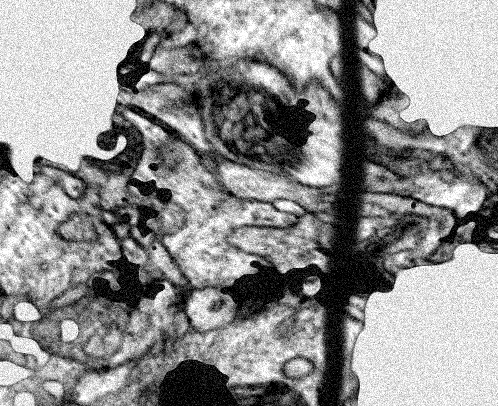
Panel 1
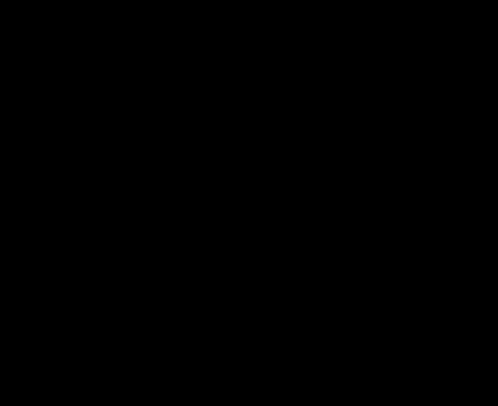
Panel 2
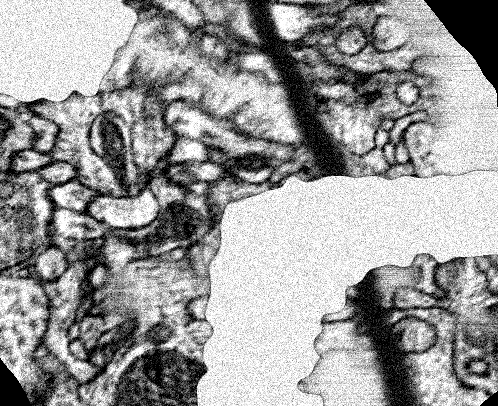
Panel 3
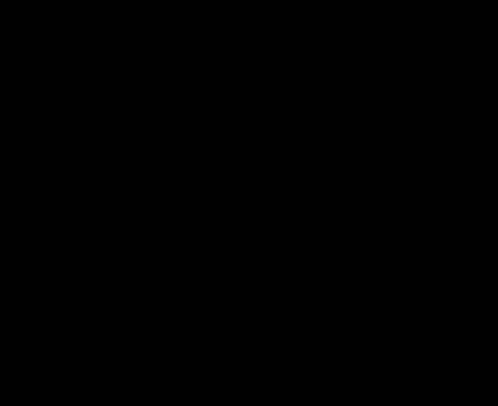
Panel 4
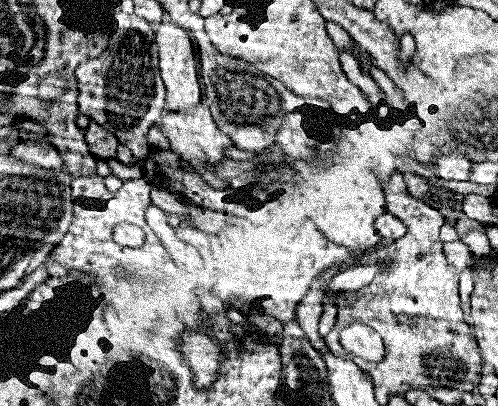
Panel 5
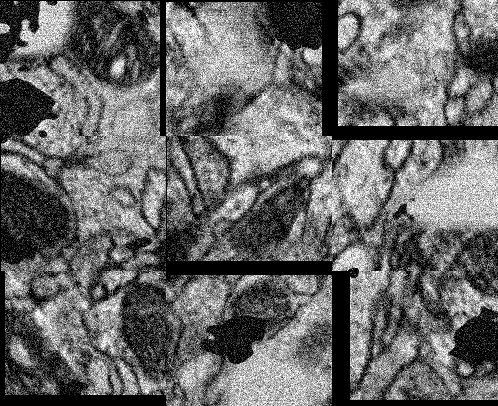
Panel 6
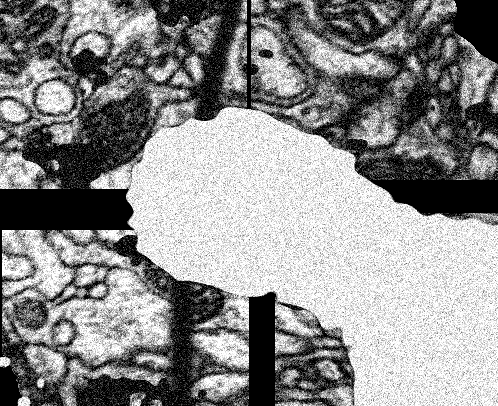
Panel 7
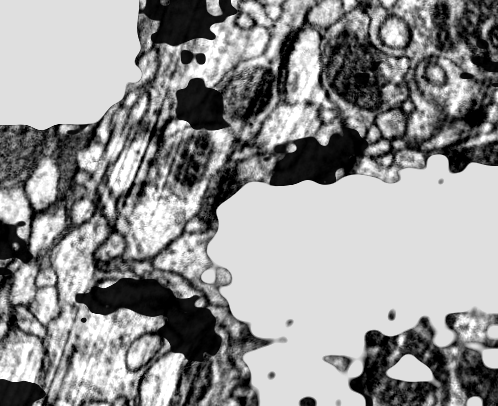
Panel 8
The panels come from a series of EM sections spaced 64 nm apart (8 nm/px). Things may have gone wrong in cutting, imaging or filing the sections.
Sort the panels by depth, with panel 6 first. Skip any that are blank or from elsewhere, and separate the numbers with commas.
6, 5, 8, 7, 3, 1

